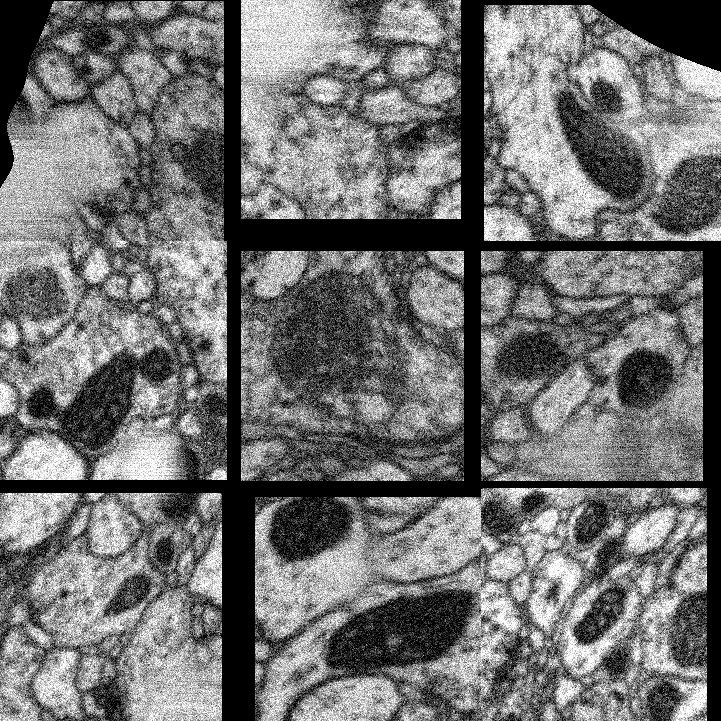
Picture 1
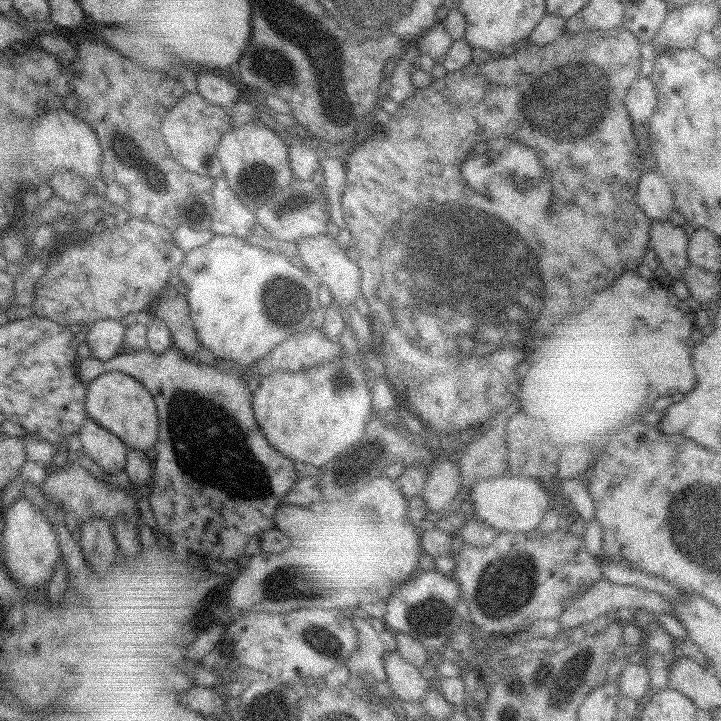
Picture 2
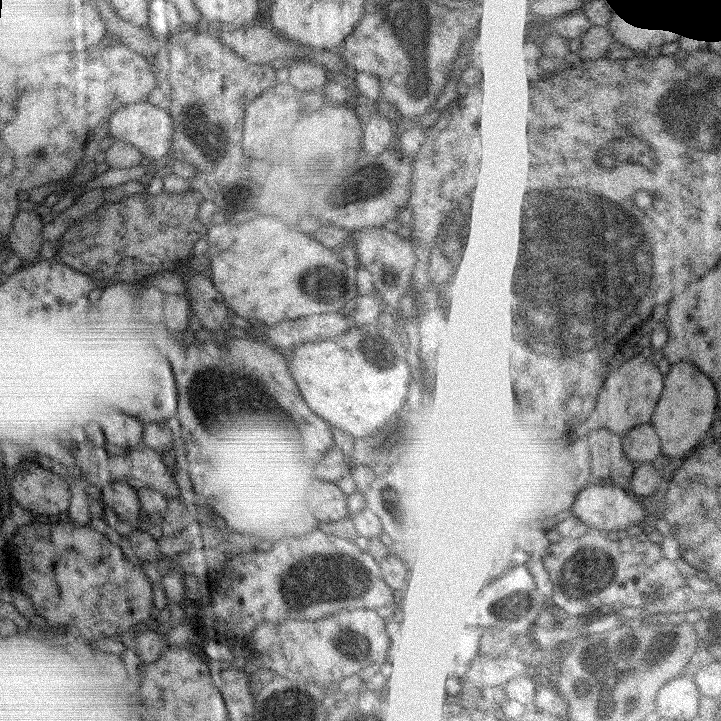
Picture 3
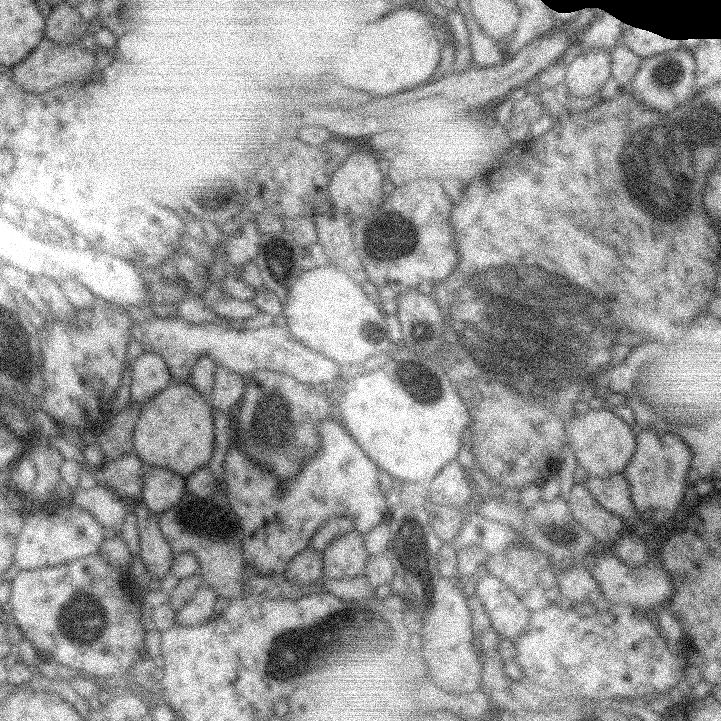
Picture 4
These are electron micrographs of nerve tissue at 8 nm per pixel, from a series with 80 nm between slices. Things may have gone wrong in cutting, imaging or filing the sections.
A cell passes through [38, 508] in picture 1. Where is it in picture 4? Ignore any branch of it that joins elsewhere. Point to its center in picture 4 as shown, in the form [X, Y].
[392, 57]

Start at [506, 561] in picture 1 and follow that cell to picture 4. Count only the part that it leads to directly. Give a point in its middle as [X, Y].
[347, 557]

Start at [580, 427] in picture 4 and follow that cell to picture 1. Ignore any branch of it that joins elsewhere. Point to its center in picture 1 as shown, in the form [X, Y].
[431, 296]

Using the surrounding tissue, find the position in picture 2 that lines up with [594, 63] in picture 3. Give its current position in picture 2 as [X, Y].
[457, 76]

